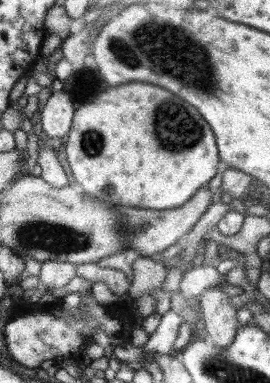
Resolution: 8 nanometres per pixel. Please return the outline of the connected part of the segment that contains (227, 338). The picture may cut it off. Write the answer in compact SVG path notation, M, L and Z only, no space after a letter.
M212 287L199 296L200 314L204 324L204 337L217 348L229 348L237 336L237 310L230 304L230 297L221 289Z

